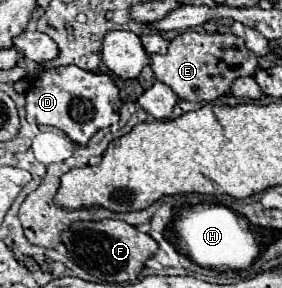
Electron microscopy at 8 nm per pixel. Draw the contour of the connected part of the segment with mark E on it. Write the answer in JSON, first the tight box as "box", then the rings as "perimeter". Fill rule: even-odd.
{"box":[151,30,257,102],"perimeter":[[[185,30],[169,42],[167,54],[151,54],[151,68],[155,78],[167,84],[181,100],[189,102],[213,102],[221,94],[229,92],[229,86],[239,76],[253,76],[257,70],[257,58],[245,46],[245,40],[235,34],[209,34]]]}

